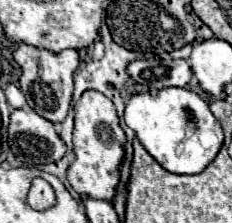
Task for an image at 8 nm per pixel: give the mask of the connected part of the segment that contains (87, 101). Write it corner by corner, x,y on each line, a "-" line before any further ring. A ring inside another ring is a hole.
86,90
74,106
74,162
68,168
68,182
80,196
112,200
120,180
120,162
124,158
126,136
110,98
98,90

